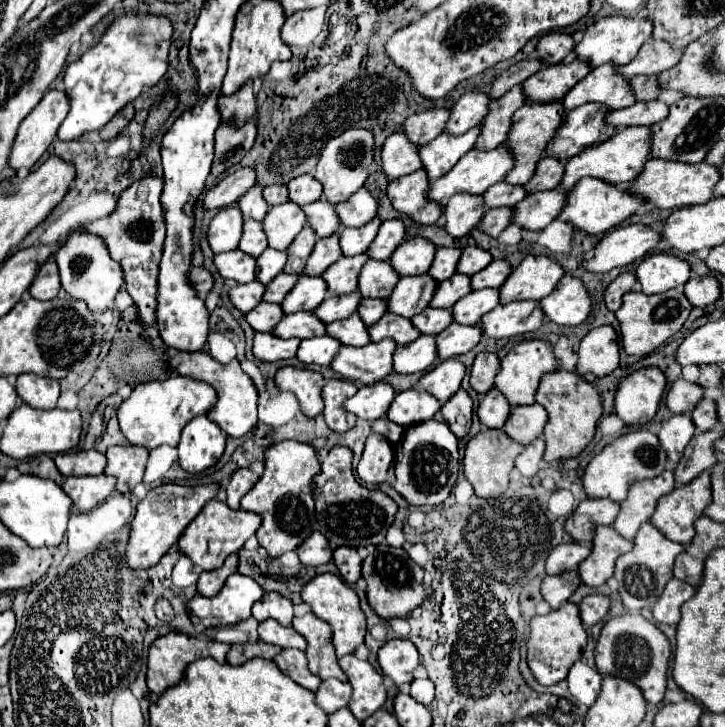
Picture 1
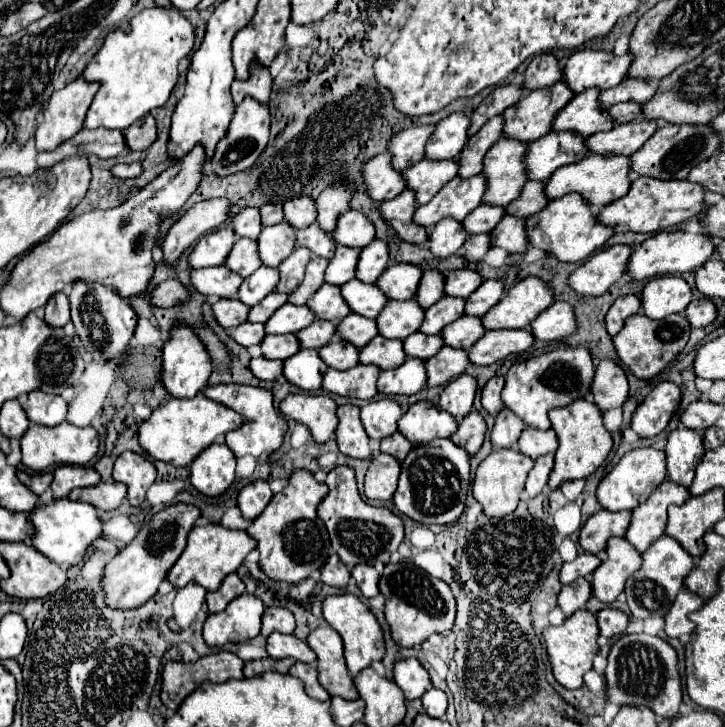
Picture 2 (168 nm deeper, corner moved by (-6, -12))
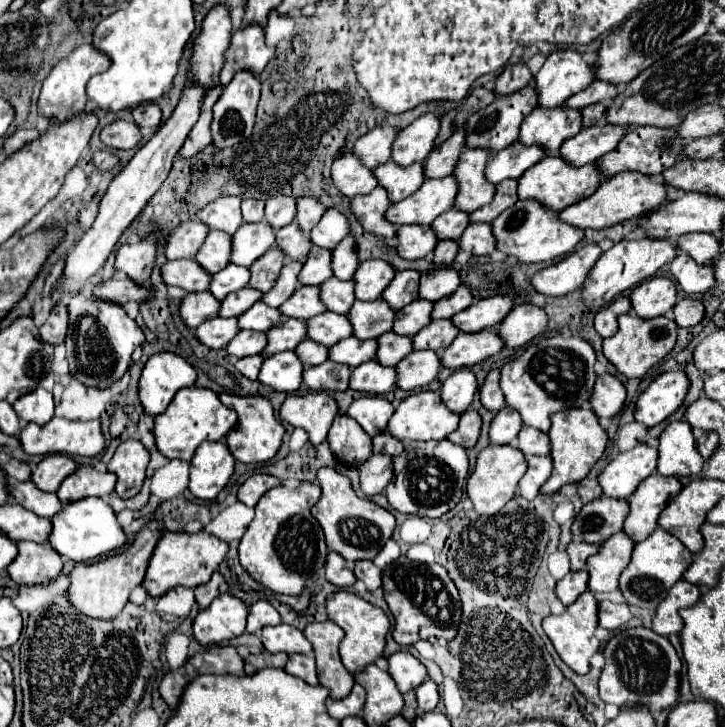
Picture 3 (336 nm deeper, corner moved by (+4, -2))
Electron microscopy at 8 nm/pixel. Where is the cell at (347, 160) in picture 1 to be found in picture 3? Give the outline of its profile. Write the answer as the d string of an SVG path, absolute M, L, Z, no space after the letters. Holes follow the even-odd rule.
M310 196L298 198L296 206L298 206L298 214L296 214L298 226L304 230L304 234L310 234L310 230L320 222L326 208L322 206L322 202L318 202L318 200L310 198Z

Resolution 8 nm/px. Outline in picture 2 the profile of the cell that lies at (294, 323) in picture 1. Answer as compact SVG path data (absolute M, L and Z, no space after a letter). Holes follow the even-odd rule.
M284 334L284 336L264 336L260 342L262 356L268 360L286 360L294 356L300 350L300 344L294 334Z

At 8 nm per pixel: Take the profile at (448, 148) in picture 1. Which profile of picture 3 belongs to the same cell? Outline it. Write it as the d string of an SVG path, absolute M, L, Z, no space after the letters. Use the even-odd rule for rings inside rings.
M386 162L374 170L378 176L378 184L388 190L390 202L400 202L406 196L414 194L420 184L426 180L424 176L424 164L412 164L412 166L400 166L396 162Z

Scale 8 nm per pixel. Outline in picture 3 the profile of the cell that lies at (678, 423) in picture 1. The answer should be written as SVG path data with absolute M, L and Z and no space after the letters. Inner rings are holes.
M670 422L660 434L658 474L688 478L698 476L704 460L696 450L692 426L688 422Z

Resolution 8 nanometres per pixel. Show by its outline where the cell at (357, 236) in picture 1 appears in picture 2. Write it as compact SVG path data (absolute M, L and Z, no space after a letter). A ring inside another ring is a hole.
M336 246L334 258L328 262L328 268L326 268L326 274L324 274L324 282L326 284L334 284L334 286L342 286L348 280L352 280L354 272L356 272L358 254L360 254L360 248Z

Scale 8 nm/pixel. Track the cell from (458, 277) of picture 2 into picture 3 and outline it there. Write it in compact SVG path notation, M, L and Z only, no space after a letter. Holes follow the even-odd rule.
M434 266L426 272L422 272L418 298L436 302L444 296L450 296L458 286L460 286L460 274L454 268Z

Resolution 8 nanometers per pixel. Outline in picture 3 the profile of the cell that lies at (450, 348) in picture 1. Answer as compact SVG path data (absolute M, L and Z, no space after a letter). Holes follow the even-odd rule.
M416 350L396 364L398 382L402 390L416 390L430 384L442 370L442 358L434 350Z

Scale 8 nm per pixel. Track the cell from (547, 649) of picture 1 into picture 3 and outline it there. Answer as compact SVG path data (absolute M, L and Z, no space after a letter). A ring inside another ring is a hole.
M584 592L570 608L566 608L560 616L546 616L542 620L542 628L546 632L546 636L550 638L550 642L554 644L558 656L562 658L562 662L566 666L570 666L576 674L586 674L588 668L588 660L592 654L598 652L600 642L594 636L594 630L598 626L598 616L596 616L596 598L592 596L592 592Z

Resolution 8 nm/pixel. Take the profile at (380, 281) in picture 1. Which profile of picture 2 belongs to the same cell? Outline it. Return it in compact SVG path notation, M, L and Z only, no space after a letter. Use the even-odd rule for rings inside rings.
M350 280L348 284L340 286L342 298L348 304L348 308L364 318L376 318L382 306L388 302L388 298L376 288L376 284L364 284L360 280Z

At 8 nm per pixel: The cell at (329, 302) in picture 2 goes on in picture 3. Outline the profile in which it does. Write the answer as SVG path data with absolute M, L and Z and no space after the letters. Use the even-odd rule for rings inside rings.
M300 286L292 298L288 298L280 306L282 314L288 318L298 318L298 320L310 320L326 310L320 298L320 286Z

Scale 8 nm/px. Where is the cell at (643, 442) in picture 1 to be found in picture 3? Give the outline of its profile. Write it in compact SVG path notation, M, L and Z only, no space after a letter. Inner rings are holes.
M636 444L628 452L620 452L598 476L604 496L628 498L638 484L656 470L658 450L648 444Z

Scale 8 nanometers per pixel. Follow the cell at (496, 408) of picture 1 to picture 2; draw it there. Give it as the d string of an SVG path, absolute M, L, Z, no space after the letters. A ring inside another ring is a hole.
M504 408L498 416L496 416L496 424L492 428L492 444L494 448L512 448L518 438L520 432L526 428L526 424L508 408Z

